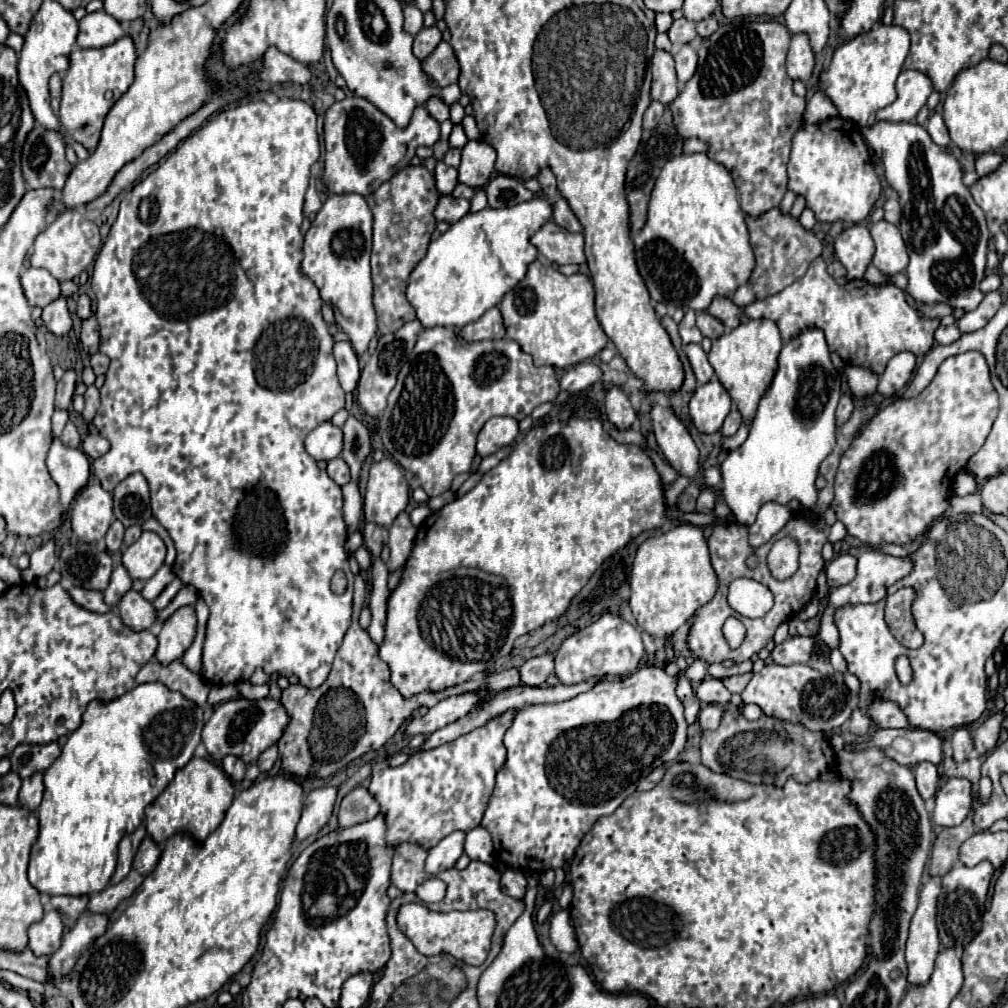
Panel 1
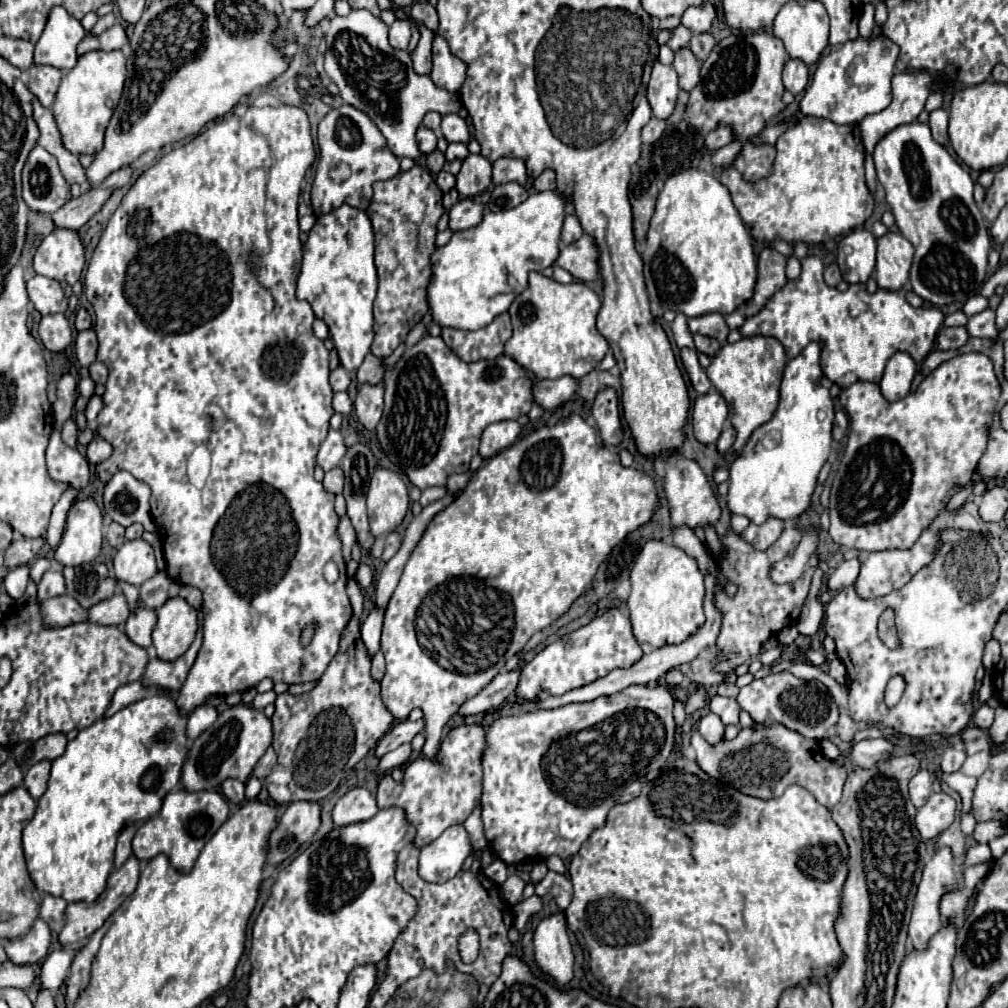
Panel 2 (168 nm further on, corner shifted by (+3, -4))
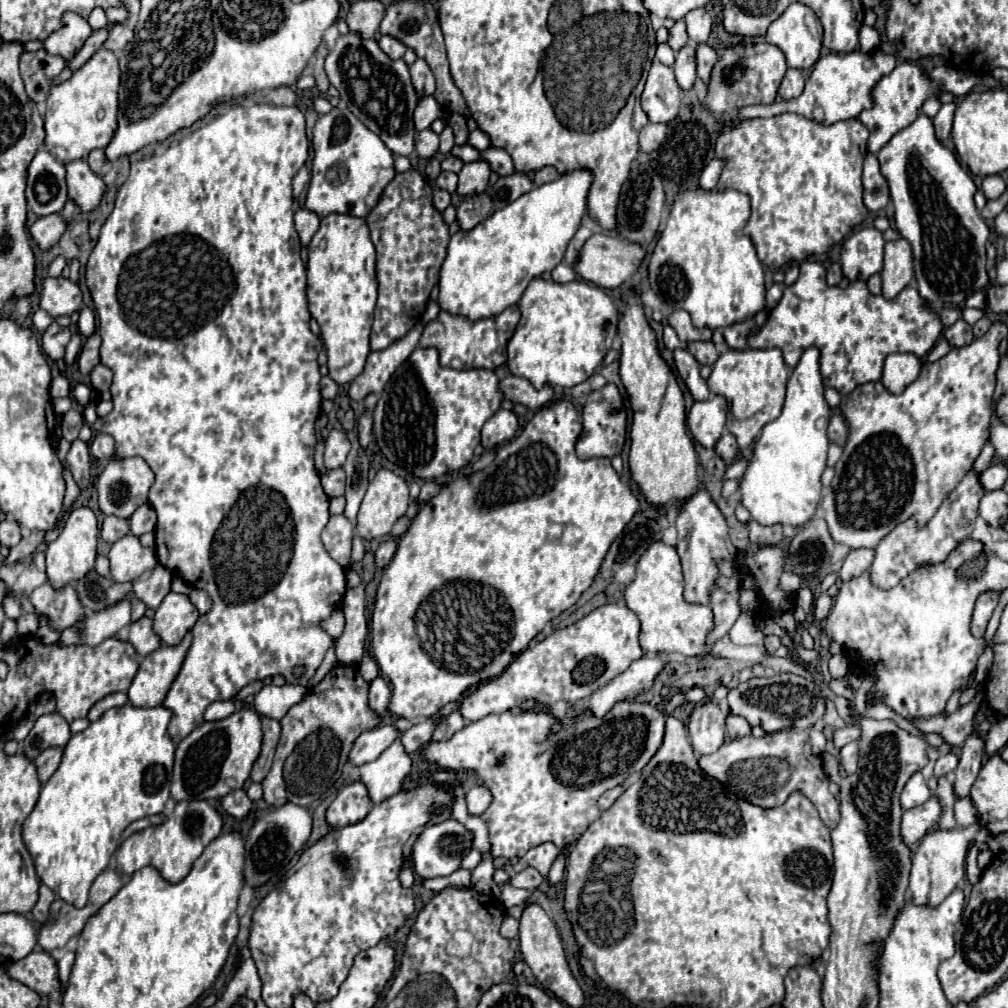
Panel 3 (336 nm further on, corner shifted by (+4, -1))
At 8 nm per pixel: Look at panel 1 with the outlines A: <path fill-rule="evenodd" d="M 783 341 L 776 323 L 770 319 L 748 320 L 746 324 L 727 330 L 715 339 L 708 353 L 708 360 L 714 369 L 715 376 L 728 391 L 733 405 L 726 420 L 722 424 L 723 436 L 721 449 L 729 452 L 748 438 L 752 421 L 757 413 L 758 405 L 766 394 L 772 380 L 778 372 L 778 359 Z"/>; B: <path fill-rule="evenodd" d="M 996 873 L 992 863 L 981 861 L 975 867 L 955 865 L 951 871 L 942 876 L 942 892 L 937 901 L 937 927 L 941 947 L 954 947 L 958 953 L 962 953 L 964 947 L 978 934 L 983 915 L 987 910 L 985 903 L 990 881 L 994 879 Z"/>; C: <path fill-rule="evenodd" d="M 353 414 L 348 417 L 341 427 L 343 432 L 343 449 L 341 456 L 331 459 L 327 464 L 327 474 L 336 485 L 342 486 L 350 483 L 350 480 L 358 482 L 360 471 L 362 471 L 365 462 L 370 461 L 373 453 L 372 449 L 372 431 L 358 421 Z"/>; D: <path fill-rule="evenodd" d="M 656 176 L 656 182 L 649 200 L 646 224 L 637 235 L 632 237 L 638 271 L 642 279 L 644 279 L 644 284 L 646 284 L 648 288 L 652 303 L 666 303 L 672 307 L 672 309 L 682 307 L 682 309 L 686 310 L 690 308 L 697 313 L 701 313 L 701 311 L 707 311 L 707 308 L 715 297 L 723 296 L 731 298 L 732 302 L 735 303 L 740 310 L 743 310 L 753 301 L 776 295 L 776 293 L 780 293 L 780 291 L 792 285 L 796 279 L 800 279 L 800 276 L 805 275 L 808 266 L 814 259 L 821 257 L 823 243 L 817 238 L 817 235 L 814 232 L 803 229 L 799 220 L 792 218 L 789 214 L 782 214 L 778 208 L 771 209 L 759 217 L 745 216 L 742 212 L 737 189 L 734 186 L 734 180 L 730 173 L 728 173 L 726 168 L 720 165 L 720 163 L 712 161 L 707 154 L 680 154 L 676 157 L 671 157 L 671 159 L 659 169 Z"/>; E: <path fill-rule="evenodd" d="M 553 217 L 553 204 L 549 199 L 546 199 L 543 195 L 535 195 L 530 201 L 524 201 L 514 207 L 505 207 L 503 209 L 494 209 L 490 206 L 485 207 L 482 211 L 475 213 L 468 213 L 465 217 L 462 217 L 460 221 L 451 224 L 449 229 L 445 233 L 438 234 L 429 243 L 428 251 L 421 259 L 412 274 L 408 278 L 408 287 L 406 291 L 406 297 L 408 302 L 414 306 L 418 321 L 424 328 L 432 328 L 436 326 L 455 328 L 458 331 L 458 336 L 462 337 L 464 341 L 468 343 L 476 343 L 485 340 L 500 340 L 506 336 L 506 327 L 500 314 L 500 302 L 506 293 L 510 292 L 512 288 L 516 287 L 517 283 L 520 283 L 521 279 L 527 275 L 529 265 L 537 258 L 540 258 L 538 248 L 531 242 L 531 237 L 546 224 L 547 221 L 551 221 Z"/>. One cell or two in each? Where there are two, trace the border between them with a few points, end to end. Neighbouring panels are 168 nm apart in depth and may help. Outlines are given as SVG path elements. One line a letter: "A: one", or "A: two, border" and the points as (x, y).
A: two, border (734, 403), (741, 416), (741, 423), (733, 434), (723, 438)
B: one
C: two, border (341, 456), (347, 465), (351, 479)
D: two, border (747, 217), (745, 223), (749, 244), (754, 255), (754, 265), (747, 281), (731, 297)
E: two, border (498, 306), (492, 306), (478, 318), (457, 330)

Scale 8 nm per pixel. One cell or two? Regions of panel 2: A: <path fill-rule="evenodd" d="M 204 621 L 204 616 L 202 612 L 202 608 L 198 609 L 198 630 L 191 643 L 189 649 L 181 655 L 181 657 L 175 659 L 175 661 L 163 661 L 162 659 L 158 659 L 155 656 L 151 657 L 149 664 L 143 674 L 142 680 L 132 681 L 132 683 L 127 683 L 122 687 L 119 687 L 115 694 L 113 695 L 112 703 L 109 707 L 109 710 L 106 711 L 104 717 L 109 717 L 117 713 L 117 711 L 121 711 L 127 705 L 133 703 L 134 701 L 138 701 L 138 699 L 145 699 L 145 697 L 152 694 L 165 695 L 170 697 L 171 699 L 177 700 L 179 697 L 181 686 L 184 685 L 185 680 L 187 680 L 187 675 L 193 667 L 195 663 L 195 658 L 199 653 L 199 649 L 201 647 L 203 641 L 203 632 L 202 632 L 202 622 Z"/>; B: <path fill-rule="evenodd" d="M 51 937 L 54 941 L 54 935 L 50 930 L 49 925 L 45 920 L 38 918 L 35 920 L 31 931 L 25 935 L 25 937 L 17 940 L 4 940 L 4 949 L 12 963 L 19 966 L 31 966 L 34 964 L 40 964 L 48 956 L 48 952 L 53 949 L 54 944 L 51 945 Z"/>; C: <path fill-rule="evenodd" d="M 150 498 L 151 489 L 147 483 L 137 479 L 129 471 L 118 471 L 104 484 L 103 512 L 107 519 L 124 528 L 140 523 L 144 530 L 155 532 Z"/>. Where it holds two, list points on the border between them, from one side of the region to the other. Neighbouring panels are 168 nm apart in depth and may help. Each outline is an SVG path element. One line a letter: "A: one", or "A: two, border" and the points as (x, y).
A: two, border (141, 680), (146, 684), (154, 684), (170, 690), (179, 690)
B: one
C: one

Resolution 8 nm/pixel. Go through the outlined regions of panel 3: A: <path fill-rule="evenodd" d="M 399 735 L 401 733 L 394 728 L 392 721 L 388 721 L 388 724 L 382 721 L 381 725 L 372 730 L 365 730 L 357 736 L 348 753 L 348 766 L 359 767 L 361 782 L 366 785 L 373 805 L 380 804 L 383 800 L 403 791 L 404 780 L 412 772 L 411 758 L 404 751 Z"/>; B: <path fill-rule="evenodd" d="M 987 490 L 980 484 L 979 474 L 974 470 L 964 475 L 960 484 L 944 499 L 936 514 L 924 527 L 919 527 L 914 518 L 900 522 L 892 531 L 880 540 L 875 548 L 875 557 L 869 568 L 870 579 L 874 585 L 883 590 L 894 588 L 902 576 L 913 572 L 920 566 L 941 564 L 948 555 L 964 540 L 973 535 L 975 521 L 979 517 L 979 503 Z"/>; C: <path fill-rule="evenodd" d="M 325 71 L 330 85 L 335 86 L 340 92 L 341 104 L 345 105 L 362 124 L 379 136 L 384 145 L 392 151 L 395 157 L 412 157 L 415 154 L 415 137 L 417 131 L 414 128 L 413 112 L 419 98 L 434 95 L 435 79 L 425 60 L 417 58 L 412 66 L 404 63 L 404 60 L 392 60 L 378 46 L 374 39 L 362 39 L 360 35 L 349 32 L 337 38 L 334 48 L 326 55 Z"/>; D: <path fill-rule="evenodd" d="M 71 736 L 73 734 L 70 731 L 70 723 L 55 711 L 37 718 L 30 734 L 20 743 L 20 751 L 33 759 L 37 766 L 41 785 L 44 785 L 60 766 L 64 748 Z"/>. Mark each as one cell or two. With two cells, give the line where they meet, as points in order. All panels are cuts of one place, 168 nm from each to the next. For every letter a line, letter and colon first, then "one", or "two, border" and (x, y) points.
A: two, border (398, 737), (374, 759), (366, 761), (359, 767)
B: one
C: two, border (409, 67), (408, 72), (411, 85), (419, 97)
D: two, border (63, 749), (58, 746), (47, 747), (33, 759)

